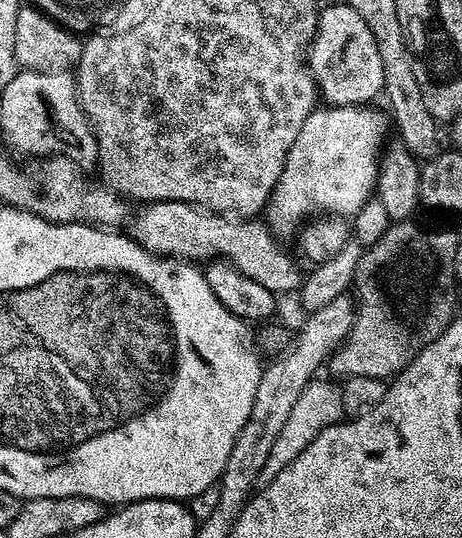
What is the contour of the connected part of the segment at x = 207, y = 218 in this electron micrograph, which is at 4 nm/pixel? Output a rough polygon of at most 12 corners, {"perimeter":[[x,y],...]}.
{"perimeter":[[152,201],[128,235],[158,257],[225,259],[275,295],[303,270],[258,219]]}

